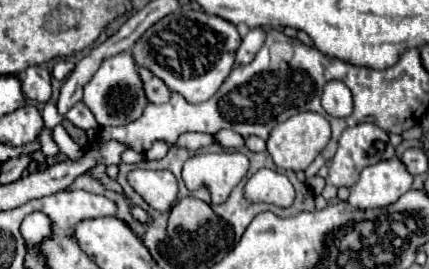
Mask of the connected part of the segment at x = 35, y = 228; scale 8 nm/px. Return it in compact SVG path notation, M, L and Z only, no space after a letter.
M32 212L24 218L20 230L22 234L26 234L26 242L40 242L50 234L50 220L40 212Z

